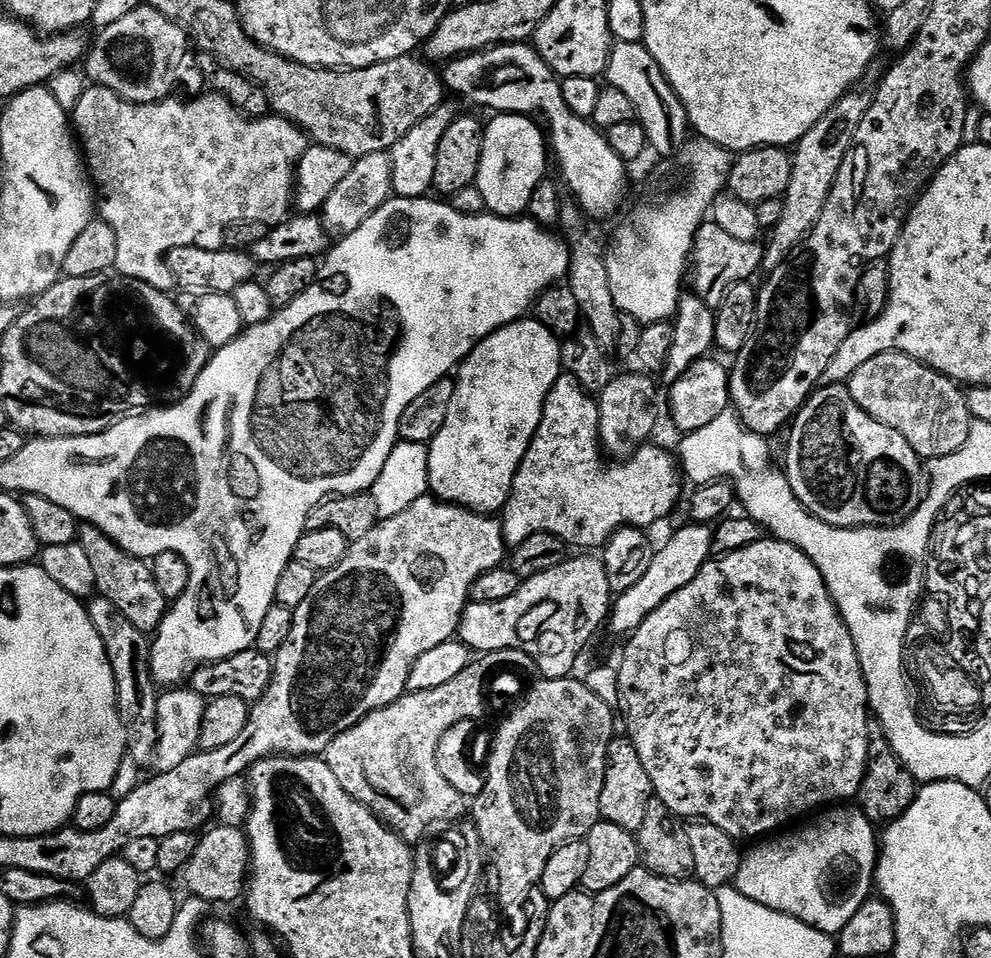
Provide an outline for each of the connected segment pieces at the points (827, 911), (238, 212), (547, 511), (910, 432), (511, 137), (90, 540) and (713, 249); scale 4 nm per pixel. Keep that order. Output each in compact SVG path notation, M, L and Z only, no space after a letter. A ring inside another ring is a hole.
M836 806L820 815L815 817L817 820L813 824L808 824L797 832L785 831L783 834L761 839L755 846L749 847L752 849L743 853L734 886L746 898L775 912L785 912L788 916L798 918L802 923L817 928L822 934L839 934L846 922L850 922L850 918L858 914L858 906L862 906L862 902L873 895L876 857L880 854L878 828L856 806Z
M95 86L85 87L82 98L78 98L78 106L70 113L71 123L74 125L75 135L78 137L79 143L82 145L82 155L86 161L87 167L90 169L90 179L94 185L95 191L98 193L98 216L99 219L106 221L110 226L114 226L114 234L118 237L118 258L116 259L115 271L122 276L129 276L132 279L138 279L140 283L149 283L150 286L162 292L171 293L177 287L174 274L170 270L167 258L171 252L178 250L182 246L198 246L199 248L222 248L224 247L224 232L230 225L242 220L260 220L262 223L275 226L282 221L288 219L294 208L294 189L296 187L296 166L300 163L301 158L306 154L306 150L310 147L310 137L307 132L302 131L297 124L292 124L285 116L277 116L269 114L267 116L250 117L245 116L240 109L235 108L224 96L215 94L207 94L208 96L200 96L197 100L176 100L177 98L169 98L159 100L153 104L131 104L128 100L123 100L114 90L106 90Z
M561 374L546 398L542 422L526 450L526 458L522 458L518 466L512 493L502 510L504 543L515 546L526 542L530 534L539 532L571 538L575 532L583 530L588 520L588 496L592 496L592 540L597 546L607 544L609 538L625 526L651 529L655 520L664 520L675 510L680 500L680 478L682 480L682 468L677 457L659 448L656 442L645 443L623 462L609 462L600 446L600 405L597 397L580 385L578 378Z
M883 352L870 362L862 362L858 370L846 381L850 394L866 414L870 414L878 422L898 430L906 442L910 442L912 449L920 455L921 460L931 462L943 456L954 456L962 446L966 446L966 438L970 438L970 430L974 423L970 414L968 397L965 389L956 381L943 376L938 370L934 370L929 364L915 360L905 352Z
M505 112L491 119L484 124L482 162L474 187L482 194L485 209L491 215L516 218L527 213L534 192L549 175L550 144L545 129L532 116Z
M84 522L78 528L78 542L94 569L94 580L99 595L110 598L118 611L133 624L138 630L154 634L160 629L162 618L168 612L170 601L162 598L162 590L154 583L151 563L147 559L131 556L126 550L122 550L102 530L98 530L93 524Z
M710 222L701 224L696 231L690 257L690 284L696 287L693 288L695 295L701 296L707 304L719 306L734 285L743 280L752 280L764 263L764 248L758 245L756 240L742 242L733 238L726 234L726 230L722 230L722 226L714 226Z

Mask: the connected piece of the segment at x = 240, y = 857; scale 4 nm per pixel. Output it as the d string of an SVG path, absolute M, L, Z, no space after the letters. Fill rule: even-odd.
M225 824L215 827L209 827L200 836L198 850L194 850L182 873L184 884L188 887L187 895L202 898L209 906L232 904L239 896L241 899L245 895L246 877L250 872L252 858L252 849L248 847L244 828L231 828Z

